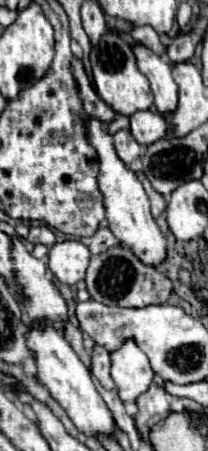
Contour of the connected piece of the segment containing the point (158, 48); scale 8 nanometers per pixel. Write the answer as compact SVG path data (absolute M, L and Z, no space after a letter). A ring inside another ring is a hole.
M145 25L145 27L133 27L131 29L131 37L137 39L137 41L141 41L145 47L149 47L159 57L165 55L165 47L161 45L159 35L157 35L157 31L153 27L149 27L149 25Z

